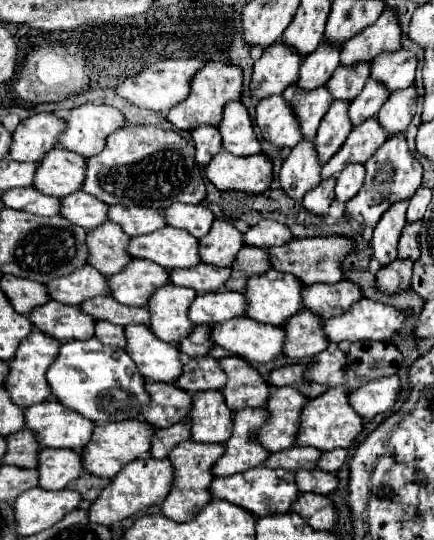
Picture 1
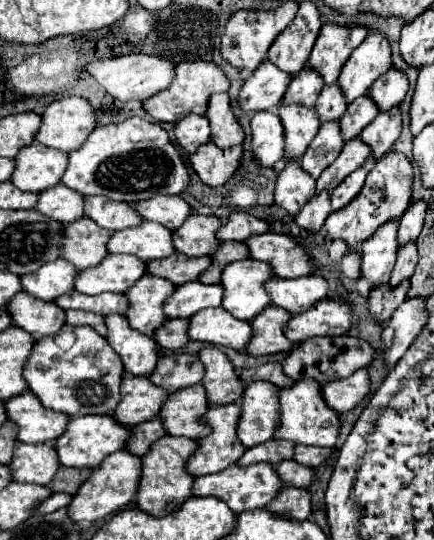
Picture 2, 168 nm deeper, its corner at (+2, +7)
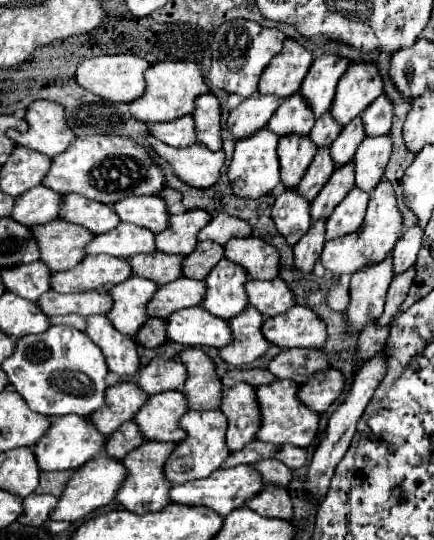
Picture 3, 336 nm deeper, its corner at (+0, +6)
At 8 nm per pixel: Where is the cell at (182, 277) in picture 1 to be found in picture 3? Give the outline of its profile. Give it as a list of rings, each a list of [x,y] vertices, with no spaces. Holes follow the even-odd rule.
[[[152,252],[152,254],[136,254],[132,258],[126,258],[132,274],[148,278],[156,282],[158,286],[168,284],[180,276],[180,266],[182,266],[184,256],[174,256],[174,254],[164,254],[164,252]]]

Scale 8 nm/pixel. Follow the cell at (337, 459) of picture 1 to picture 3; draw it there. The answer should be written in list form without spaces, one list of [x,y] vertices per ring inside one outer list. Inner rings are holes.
[[[278,446],[278,452],[274,458],[286,464],[290,470],[296,470],[306,462],[306,450],[298,446]]]

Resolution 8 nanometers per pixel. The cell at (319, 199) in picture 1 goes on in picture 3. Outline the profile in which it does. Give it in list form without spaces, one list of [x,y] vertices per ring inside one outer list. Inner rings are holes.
[[[314,222],[308,234],[304,234],[304,238],[294,248],[294,268],[296,270],[304,274],[310,274],[314,270],[322,254],[322,248],[324,248],[324,224],[326,222]]]

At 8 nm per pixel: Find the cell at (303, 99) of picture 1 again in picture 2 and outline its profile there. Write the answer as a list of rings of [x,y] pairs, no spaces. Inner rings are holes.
[[[280,103],[276,107],[276,113],[280,115],[284,123],[284,135],[286,135],[286,157],[298,159],[310,145],[310,141],[316,137],[320,129],[320,119],[314,107],[304,105],[284,105]]]

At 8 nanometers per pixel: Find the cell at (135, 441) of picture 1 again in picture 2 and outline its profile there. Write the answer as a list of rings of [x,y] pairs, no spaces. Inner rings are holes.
[[[94,415],[94,417],[72,417],[64,435],[58,437],[54,449],[58,451],[58,459],[66,467],[90,467],[96,469],[110,453],[126,449],[128,439],[132,437],[132,429],[118,423],[112,415]]]

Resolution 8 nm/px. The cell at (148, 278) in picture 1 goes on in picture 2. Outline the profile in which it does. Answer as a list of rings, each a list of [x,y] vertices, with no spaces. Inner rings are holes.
[[[108,255],[108,259],[102,261],[100,265],[90,267],[90,269],[82,269],[78,273],[76,289],[86,293],[86,295],[100,295],[104,291],[126,293],[142,275],[146,275],[146,263],[142,263],[138,257],[134,257],[134,255]]]

